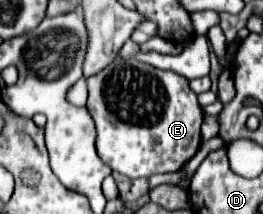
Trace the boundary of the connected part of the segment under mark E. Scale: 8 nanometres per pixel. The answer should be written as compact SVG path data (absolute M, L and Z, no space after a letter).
M117 57L109 63L103 71L93 77L87 77L89 87L89 101L87 111L91 113L97 129L97 153L105 165L121 175L131 179L137 177L151 177L155 173L175 173L179 171L199 149L201 145L201 121L203 109L197 103L197 95L189 89L189 81L175 73L155 69L135 57L123 59Z

